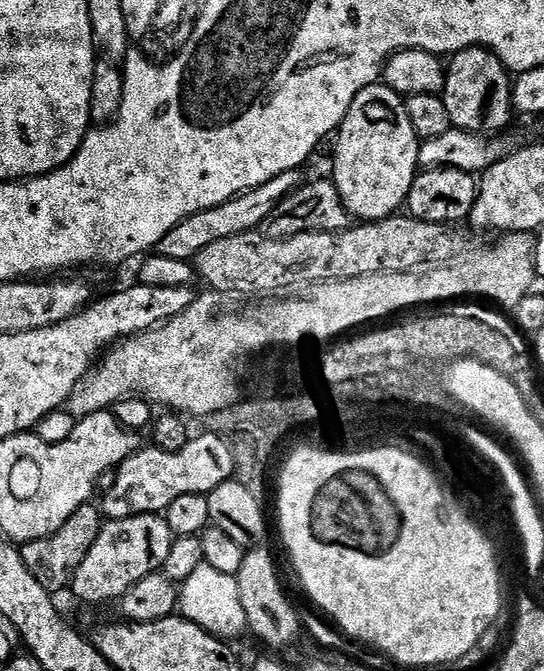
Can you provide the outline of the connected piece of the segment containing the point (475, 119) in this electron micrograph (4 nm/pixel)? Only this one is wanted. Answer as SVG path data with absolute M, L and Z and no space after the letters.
M467 48L447 61L443 98L453 128L481 134L500 134L514 117L513 77L489 48Z

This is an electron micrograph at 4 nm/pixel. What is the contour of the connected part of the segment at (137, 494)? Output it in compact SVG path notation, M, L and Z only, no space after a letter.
M203 435L197 440L196 437L189 439L188 444L176 453L148 446L148 449L137 450L128 457L115 469L117 477L114 486L103 493L103 515L108 520L125 520L131 516L164 514L171 503L182 495L209 494L218 485L231 481L236 471L232 447L221 436Z

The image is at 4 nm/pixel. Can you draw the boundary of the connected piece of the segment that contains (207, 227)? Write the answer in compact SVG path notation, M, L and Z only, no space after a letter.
M300 170L283 172L270 178L270 182L266 182L262 186L252 188L248 192L242 192L239 196L230 198L210 210L202 210L182 222L178 222L178 226L174 226L174 230L170 230L170 234L166 234L166 238L162 238L162 242L158 242L158 246L154 249L155 255L192 262L195 261L199 252L206 250L206 246L210 246L210 242L218 242L222 238L234 238L234 234L257 231L260 224L266 222L266 218L270 218L274 209L291 192L305 183L306 176L303 176L304 174Z

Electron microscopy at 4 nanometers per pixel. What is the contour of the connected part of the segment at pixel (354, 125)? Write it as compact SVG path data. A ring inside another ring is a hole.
M377 82L370 86L366 86L354 98L354 102L350 106L346 118L340 123L339 129L335 133L334 141L336 140L336 157L332 160L332 173L330 173L330 179L332 183L335 184L338 194L342 198L342 202L346 206L349 217L355 218L357 221L367 222L369 220L384 220L387 216L397 215L397 213L399 213L408 203L410 186L416 181L418 169L420 168L420 145L422 141L420 137L416 135L414 126L410 126L410 114L406 114L404 101L405 97L399 96L394 90L390 90L387 84L383 82Z

